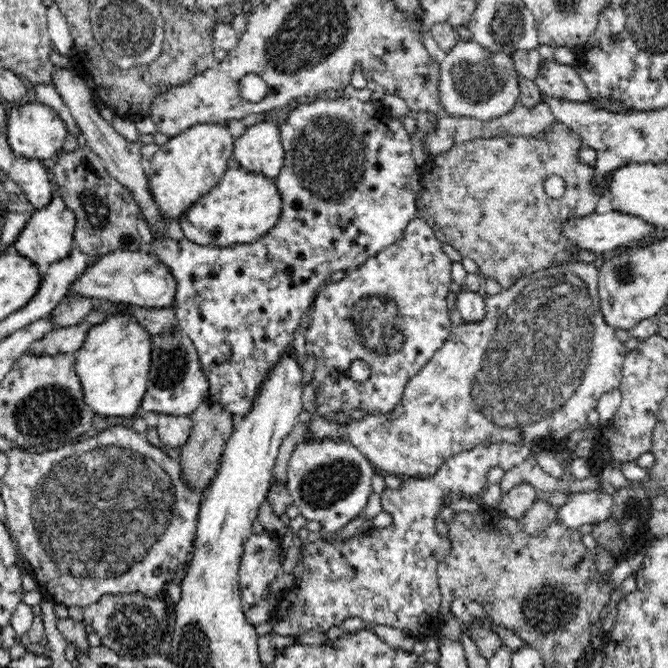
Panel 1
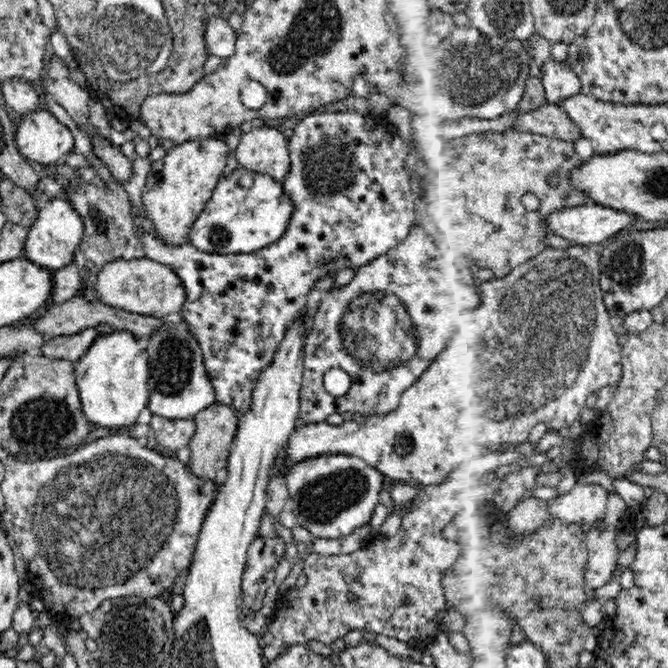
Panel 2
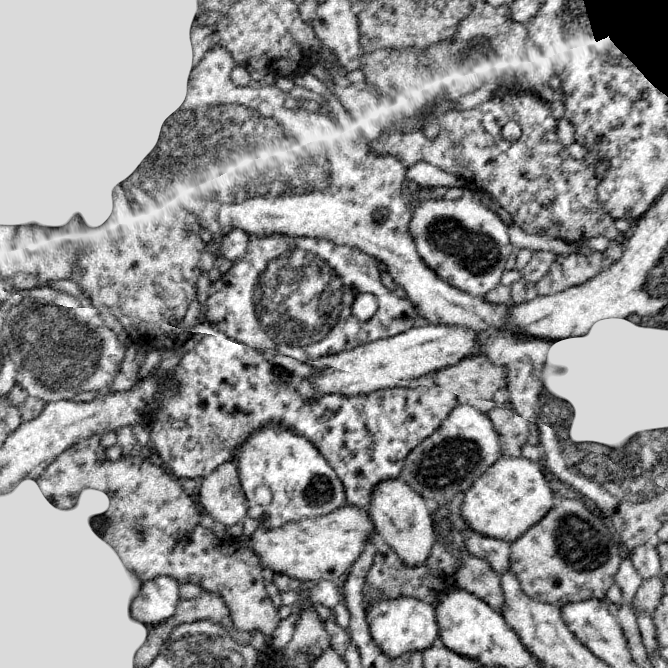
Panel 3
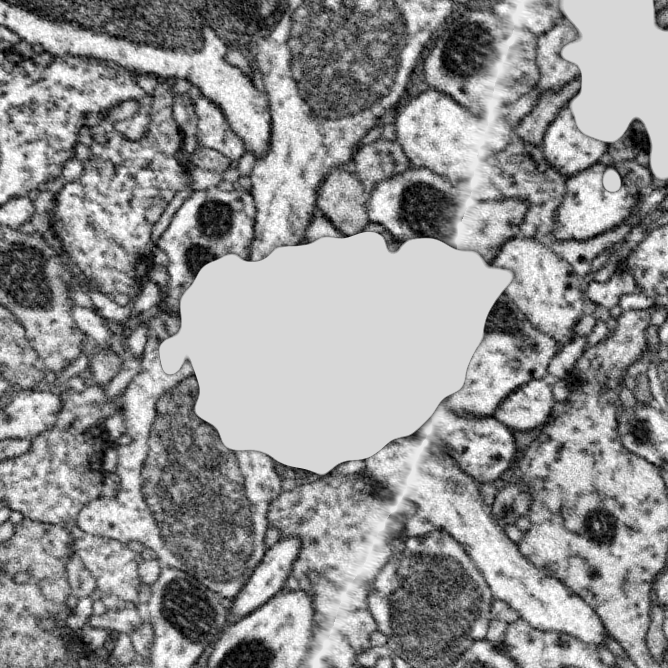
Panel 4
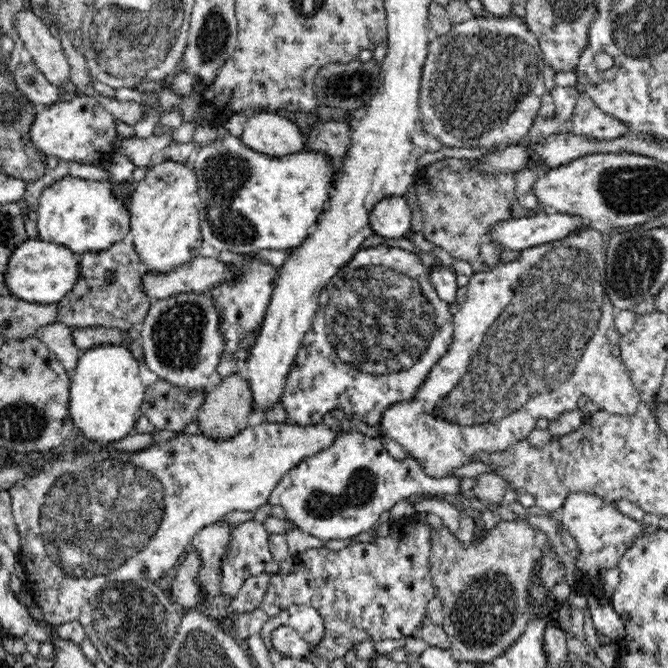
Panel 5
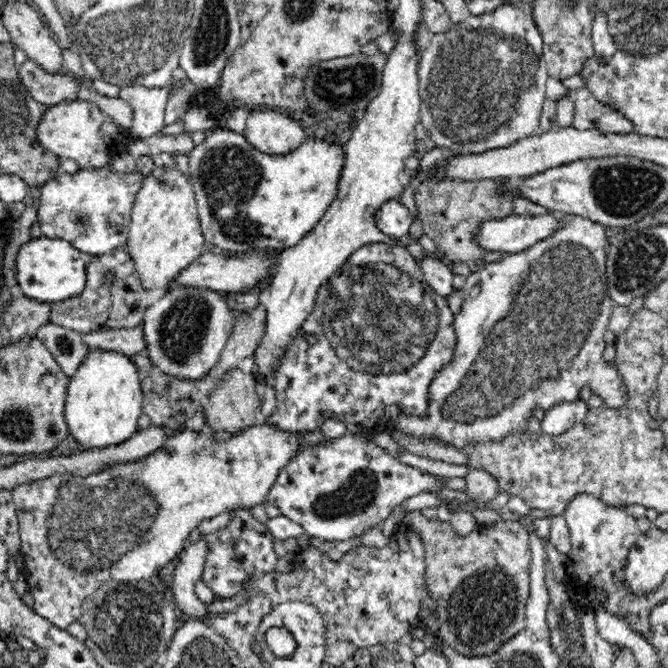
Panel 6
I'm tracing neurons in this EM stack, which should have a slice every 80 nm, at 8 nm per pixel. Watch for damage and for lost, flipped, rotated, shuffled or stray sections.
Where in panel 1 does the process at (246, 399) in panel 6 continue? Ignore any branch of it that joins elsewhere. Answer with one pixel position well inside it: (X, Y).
(200, 459)

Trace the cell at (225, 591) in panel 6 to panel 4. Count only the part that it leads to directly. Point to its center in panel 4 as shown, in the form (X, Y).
(213, 131)

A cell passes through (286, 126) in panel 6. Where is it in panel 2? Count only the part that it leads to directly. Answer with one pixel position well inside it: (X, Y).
(265, 149)

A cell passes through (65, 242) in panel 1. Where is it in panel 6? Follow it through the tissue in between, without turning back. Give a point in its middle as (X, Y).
(93, 210)

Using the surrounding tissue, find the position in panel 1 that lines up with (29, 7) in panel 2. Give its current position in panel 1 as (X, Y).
(28, 0)

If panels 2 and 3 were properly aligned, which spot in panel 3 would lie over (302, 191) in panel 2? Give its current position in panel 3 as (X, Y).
(240, 443)

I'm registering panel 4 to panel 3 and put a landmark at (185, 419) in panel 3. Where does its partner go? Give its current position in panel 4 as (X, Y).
(465, 460)

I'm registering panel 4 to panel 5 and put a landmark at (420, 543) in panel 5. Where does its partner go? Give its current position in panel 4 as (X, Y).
(117, 270)

